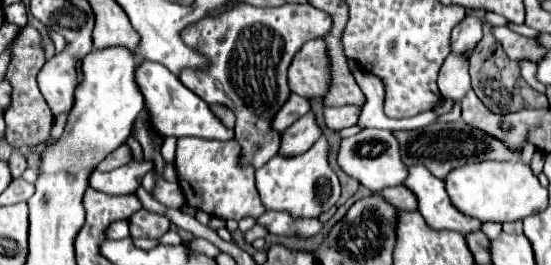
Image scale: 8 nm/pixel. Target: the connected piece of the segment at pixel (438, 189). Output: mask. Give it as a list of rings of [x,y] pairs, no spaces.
[[[423,166],[407,168],[409,174],[403,182],[409,190],[413,190],[417,198],[417,210],[425,218],[425,222],[435,230],[455,230],[459,234],[467,234],[473,230],[481,230],[481,222],[459,214],[459,210],[449,202],[445,192],[445,182],[435,178]]]

